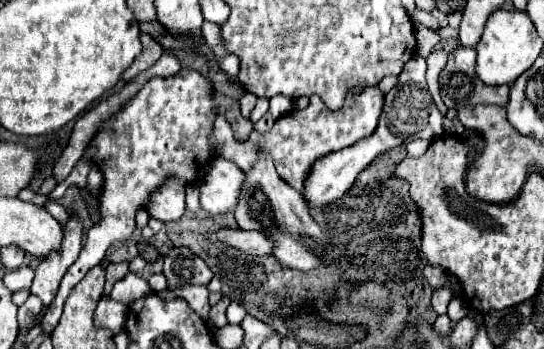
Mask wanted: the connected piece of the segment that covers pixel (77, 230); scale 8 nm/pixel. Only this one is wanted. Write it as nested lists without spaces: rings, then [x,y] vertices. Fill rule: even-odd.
[[[71,215],[67,227],[63,227],[63,249],[59,253],[51,253],[51,257],[47,257],[47,261],[43,261],[37,269],[35,269],[35,279],[31,285],[31,293],[35,293],[45,307],[51,305],[59,283],[63,279],[63,273],[71,267],[71,263],[79,257],[81,251],[81,235],[83,235],[83,225],[81,221]]]

